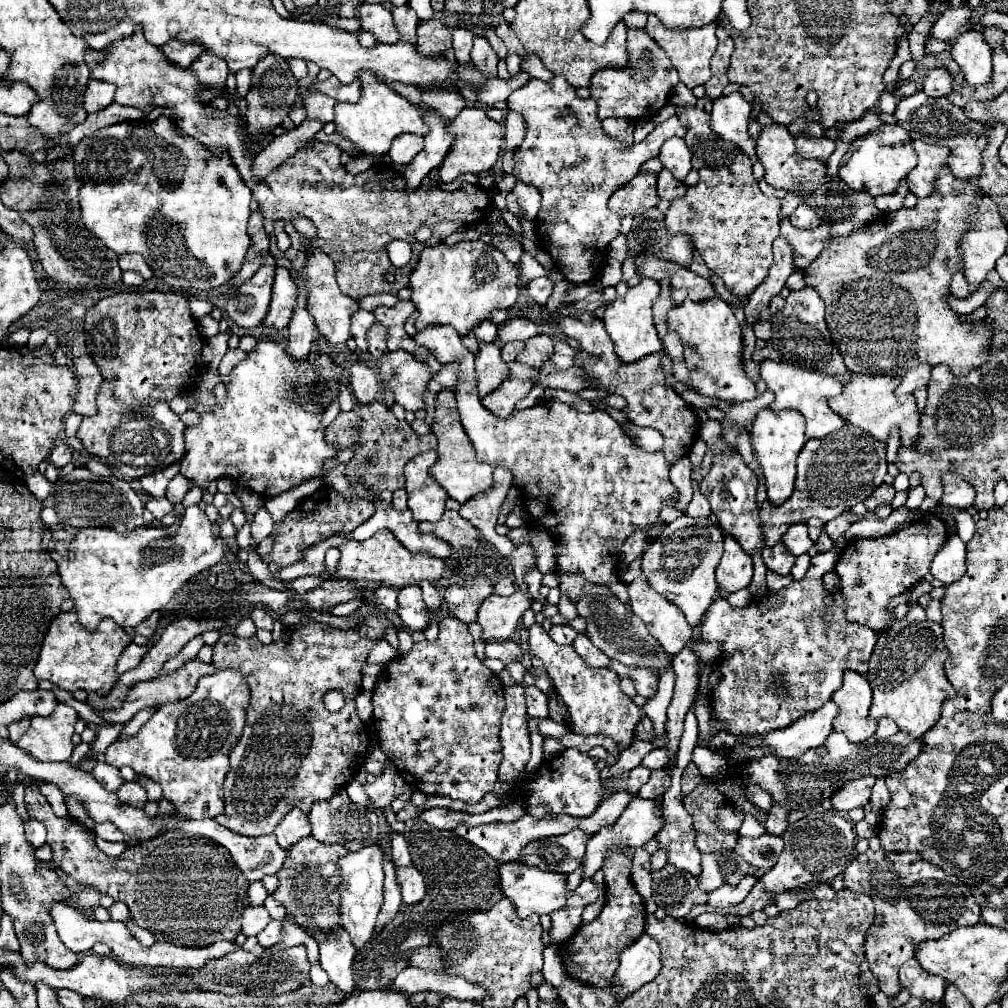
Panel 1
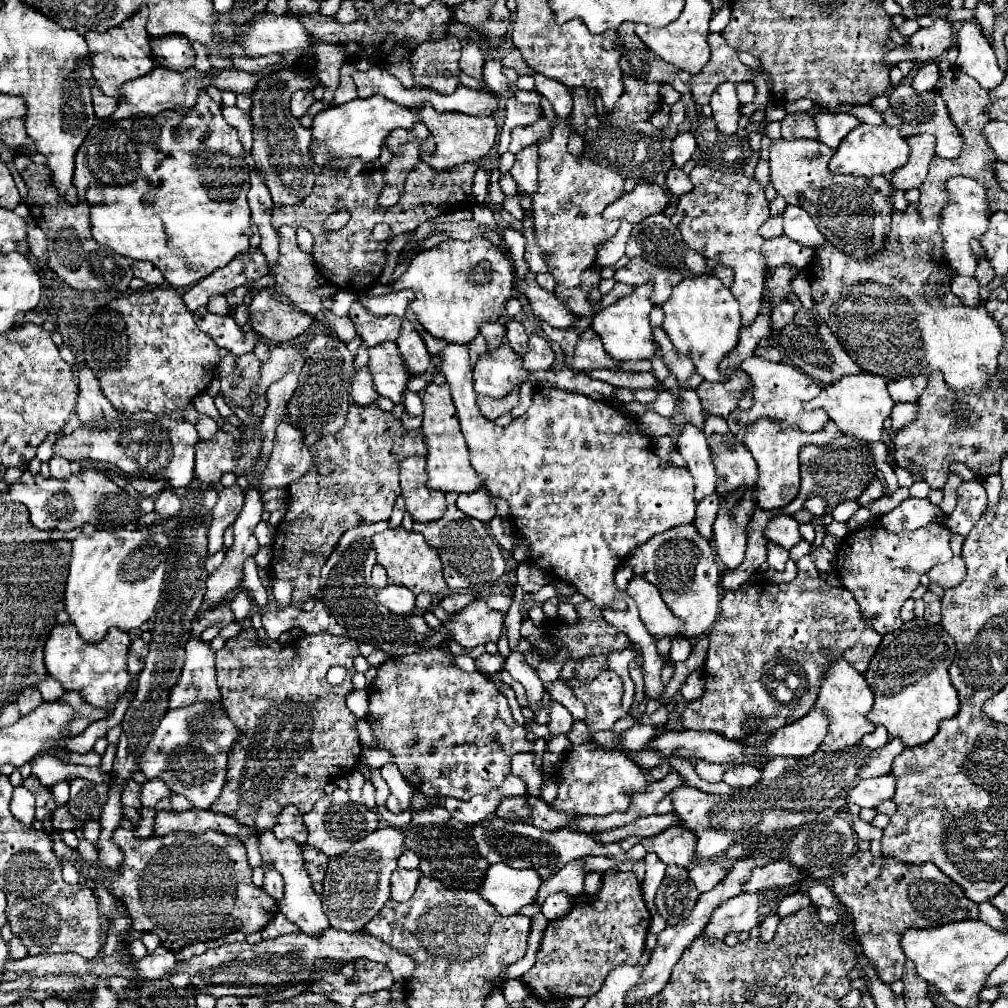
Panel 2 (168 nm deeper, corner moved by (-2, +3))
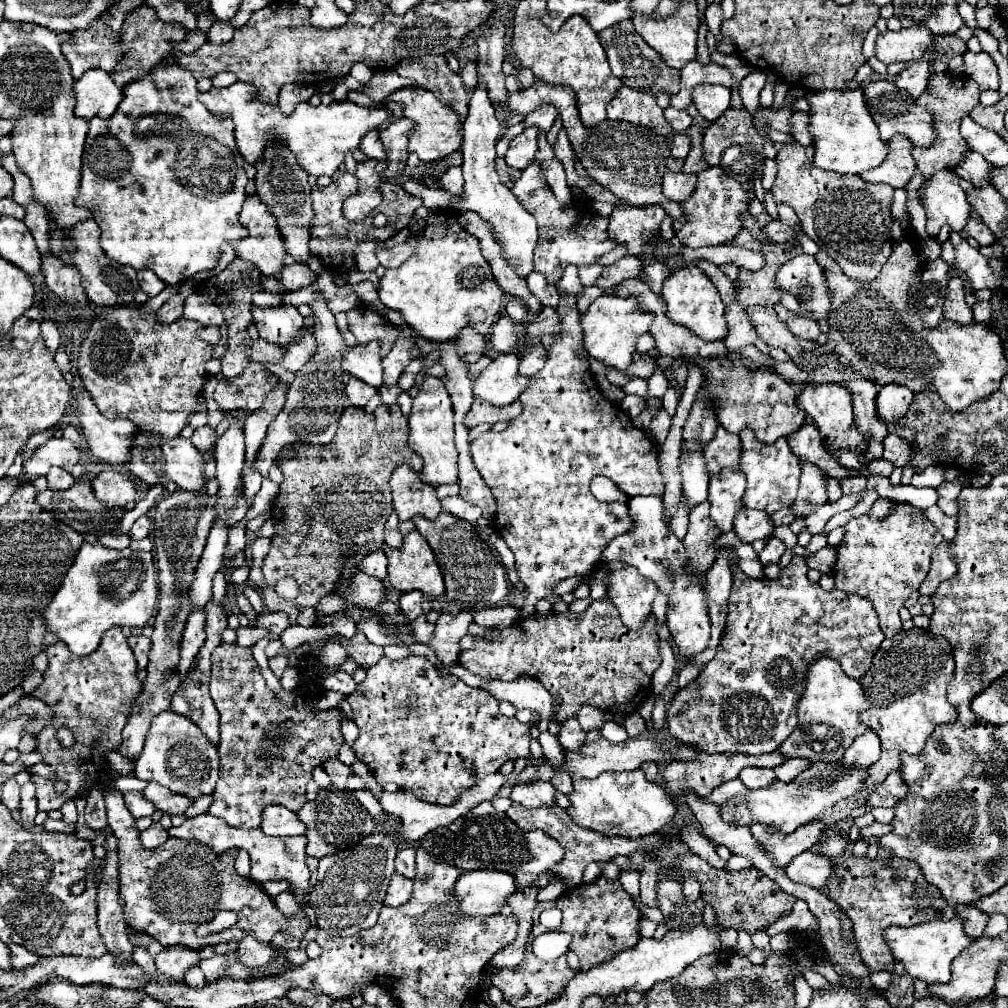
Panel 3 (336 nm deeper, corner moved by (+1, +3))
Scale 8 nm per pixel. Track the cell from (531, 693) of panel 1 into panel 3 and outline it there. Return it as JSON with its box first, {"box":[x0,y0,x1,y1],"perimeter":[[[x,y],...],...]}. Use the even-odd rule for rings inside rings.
{"box":[559,719,587,751],"perimeter":[[[569,719],[561,725],[561,733],[559,733],[559,743],[567,749],[567,751],[581,751],[585,745],[587,733],[581,729],[577,719]]]}

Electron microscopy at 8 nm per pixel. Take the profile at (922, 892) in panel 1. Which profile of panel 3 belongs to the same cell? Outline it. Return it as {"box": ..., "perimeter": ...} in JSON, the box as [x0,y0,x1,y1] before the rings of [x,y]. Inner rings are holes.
{"box":[827,855,989,971],"perimeter":[[[847,855],[837,867],[837,871],[833,871],[833,879],[829,879],[827,895],[851,919],[855,943],[869,971],[893,971],[895,959],[887,943],[883,941],[883,931],[891,925],[909,927],[923,921],[959,917],[963,919],[965,933],[969,933],[971,939],[981,939],[989,923],[989,917],[981,915],[981,911],[977,911],[973,905],[945,903],[945,899],[937,895],[937,887],[929,887],[929,883],[921,879],[921,869],[917,867],[917,863],[899,857],[867,859],[867,857]]]}

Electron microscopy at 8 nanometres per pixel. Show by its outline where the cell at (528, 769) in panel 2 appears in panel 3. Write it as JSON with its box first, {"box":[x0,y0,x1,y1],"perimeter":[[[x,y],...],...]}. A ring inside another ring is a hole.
{"box":[509,783,555,807],"perimeter":[[[529,783],[513,787],[509,799],[523,807],[553,807],[555,787],[551,783]]]}

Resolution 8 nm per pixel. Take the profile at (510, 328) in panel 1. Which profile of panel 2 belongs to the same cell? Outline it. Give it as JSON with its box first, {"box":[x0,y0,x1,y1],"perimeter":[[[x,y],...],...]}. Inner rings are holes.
{"box":[480,323,506,347],"perimeter":[[[484,323],[484,327],[480,327],[480,333],[486,337],[488,347],[498,347],[504,343],[506,325],[504,323]]]}

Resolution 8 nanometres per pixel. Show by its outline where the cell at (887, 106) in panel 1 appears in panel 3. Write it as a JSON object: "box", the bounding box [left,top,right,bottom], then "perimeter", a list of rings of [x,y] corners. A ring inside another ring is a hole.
{"box":[805,89,887,173],"perimeter":[[[861,89],[805,93],[809,101],[809,133],[815,147],[815,165],[835,173],[861,173],[883,163],[887,143],[879,139],[877,125],[865,107]]]}

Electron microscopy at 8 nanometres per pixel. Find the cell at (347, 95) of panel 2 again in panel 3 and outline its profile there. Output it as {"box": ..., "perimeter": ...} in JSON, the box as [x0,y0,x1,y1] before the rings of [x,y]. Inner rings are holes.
{"box":[353,85,463,163],"perimeter":[[[417,85],[401,87],[401,89],[393,91],[389,97],[385,97],[383,101],[373,101],[373,99],[367,97],[365,93],[353,91],[353,103],[355,103],[355,105],[363,105],[363,107],[383,107],[387,101],[393,101],[393,103],[401,105],[401,107],[403,107],[403,117],[407,117],[407,119],[411,119],[411,121],[415,123],[413,131],[409,133],[409,153],[417,153],[423,163],[439,161],[439,159],[443,159],[445,155],[461,149],[463,137],[461,137],[461,133],[459,133],[459,129],[461,129],[459,115],[457,115],[451,107],[443,105],[431,91],[421,89],[421,87],[417,87]]]}

